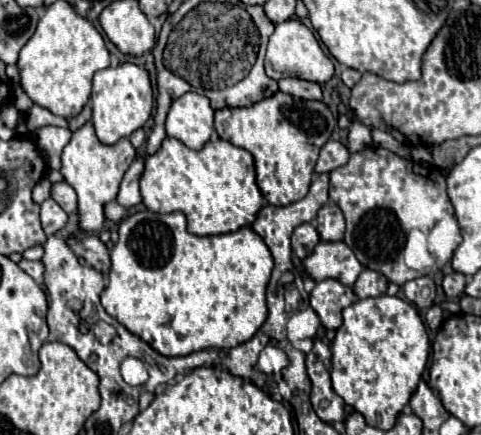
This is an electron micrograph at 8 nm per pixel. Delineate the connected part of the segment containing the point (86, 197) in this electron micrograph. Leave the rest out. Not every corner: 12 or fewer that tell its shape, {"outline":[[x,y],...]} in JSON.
{"outline":[[85,123],[61,155],[79,229],[99,233],[135,159],[129,139],[103,145]]}

